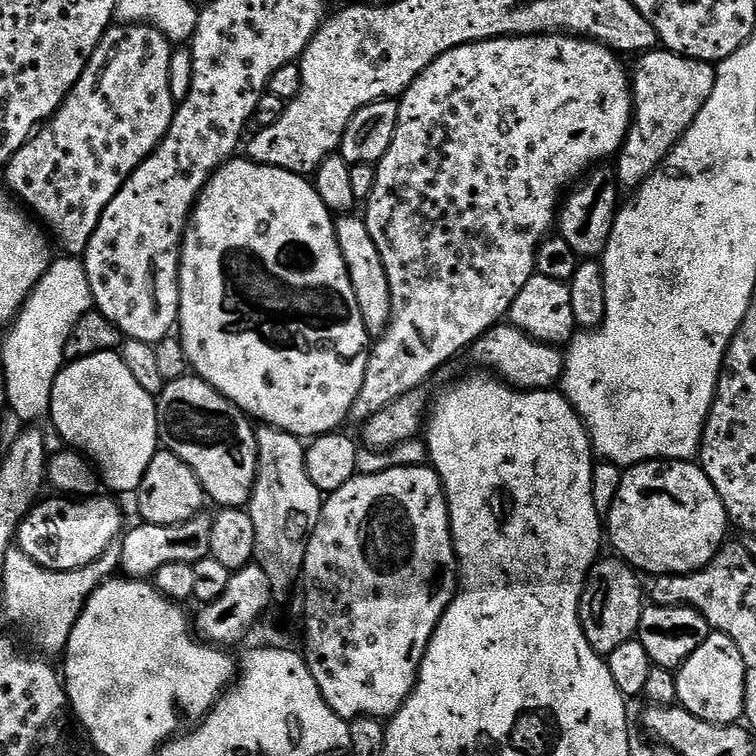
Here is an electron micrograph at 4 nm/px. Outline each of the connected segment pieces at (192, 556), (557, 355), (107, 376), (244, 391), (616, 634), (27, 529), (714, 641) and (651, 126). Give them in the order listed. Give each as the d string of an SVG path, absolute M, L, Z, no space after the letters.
M201 512L182 524L137 523L123 535L121 573L129 579L149 579L164 565L174 562L194 565L211 555L210 533L213 529L212 516Z
M511 322L495 324L490 331L477 338L470 349L470 355L480 363L477 365L494 370L495 375L505 384L530 392L555 389L564 373L564 352L557 345L530 338Z
M116 352L94 354L90 358L73 360L65 363L52 391L51 427L57 437L64 440L69 449L75 450L92 461L100 474L103 487L116 492L135 493L139 489L142 478L146 474L146 466L155 458L158 451L158 414L156 413L156 397L146 394L142 385L130 374L126 362Z
M233 158L221 164L208 179L208 185L200 191L200 199L192 209L192 219L184 231L184 244L180 247L178 338L186 350L189 369L207 384L214 386L214 390L222 393L231 404L241 408L245 416L261 425L301 438L315 438L337 431L341 427L340 423L349 419L354 398L358 398L358 390L362 390L362 378L366 378L370 337L366 322L362 322L362 310L358 310L358 298L354 294L348 267L338 246L336 220L322 198L318 198L318 190L309 177L247 158Z
M597 559L588 572L580 598L580 621L586 642L590 642L598 655L606 658L618 650L622 642L630 642L636 636L638 622L646 607L646 592L642 584L640 588L641 577L623 560L604 559Z
M111 495L91 498L41 499L16 530L15 543L38 566L46 570L78 570L98 558L125 531L124 512Z
M709 631L706 642L686 658L686 662L675 669L678 682L678 704L694 718L711 724L734 724L744 714L744 687L746 666L738 646L726 634Z
M667 50L643 53L631 73L632 125L628 136L614 160L614 171L619 187L624 190L639 188L656 167L670 154L672 147L698 118L698 110L706 106L710 90L714 90L716 69L705 60L691 60Z

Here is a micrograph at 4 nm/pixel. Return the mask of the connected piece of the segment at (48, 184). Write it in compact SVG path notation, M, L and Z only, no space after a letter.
M117 23L115 26L109 27L101 38L100 45L94 50L86 70L82 70L82 78L78 78L78 82L73 86L60 109L52 115L52 119L47 124L43 125L33 135L31 140L24 143L22 150L18 150L18 154L3 169L4 180L8 183L5 184L7 191L11 192L33 217L42 221L43 227L51 233L54 240L54 235L56 235L57 241L55 240L55 243L57 245L60 243L68 251L65 253L69 257L83 257L90 238L94 238L94 230L98 230L98 222L102 218L106 206L110 206L110 202L114 202L114 194L118 194L118 190L122 190L122 186L134 174L134 170L138 170L141 162L147 156L152 155L153 150L164 141L170 130L172 119L178 107L177 97L172 97L172 48L174 48L173 41L161 34L156 28L151 28L148 24Z

